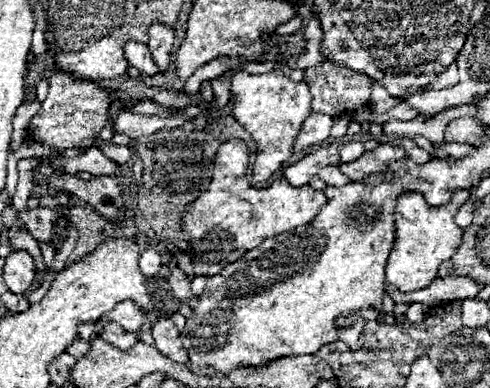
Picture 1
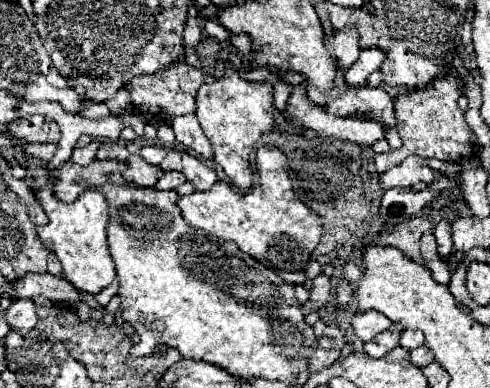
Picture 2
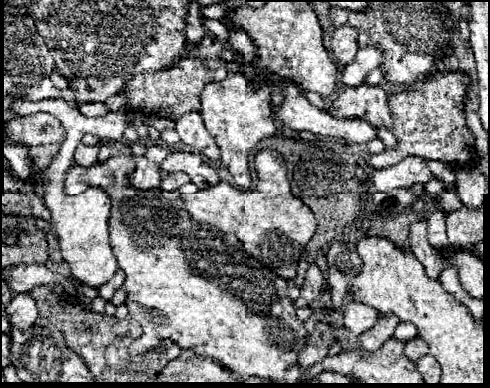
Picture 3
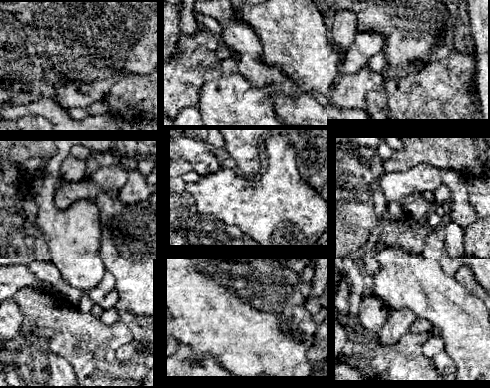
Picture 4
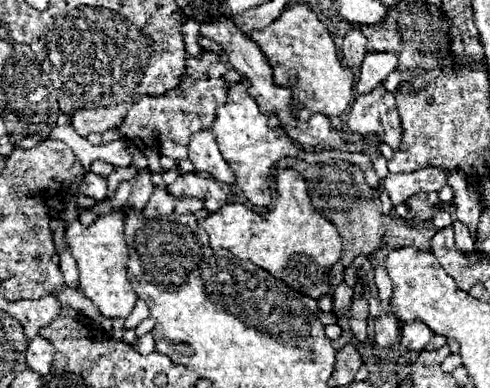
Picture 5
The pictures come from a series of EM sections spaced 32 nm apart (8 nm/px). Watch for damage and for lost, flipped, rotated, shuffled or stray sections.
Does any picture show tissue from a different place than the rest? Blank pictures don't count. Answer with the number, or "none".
none

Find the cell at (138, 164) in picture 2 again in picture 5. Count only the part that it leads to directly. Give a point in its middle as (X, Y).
(160, 203)

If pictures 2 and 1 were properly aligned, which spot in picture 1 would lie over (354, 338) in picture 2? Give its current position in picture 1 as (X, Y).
(144, 330)

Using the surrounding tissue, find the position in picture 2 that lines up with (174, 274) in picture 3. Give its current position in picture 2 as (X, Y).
(172, 281)

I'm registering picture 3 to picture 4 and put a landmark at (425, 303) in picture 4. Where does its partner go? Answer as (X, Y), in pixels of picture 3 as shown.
(409, 306)

